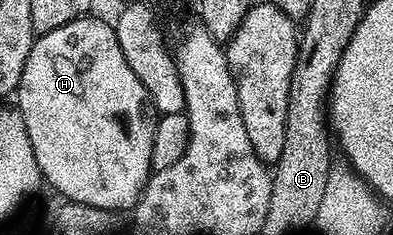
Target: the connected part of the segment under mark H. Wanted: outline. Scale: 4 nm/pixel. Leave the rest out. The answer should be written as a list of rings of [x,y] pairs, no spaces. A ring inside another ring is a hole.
[[[92,18],[70,21],[33,42],[20,78],[18,110],[26,121],[26,133],[30,133],[30,145],[47,186],[49,183],[58,194],[65,195],[62,196],[65,200],[73,203],[124,213],[135,208],[153,174],[150,149],[156,128],[154,108],[148,90],[138,81],[130,65],[104,67],[104,63],[112,63],[112,59],[108,59],[108,55],[96,55],[96,43],[108,43],[108,39],[96,39],[96,35],[113,35],[116,28],[109,20],[107,23],[104,19]]]

